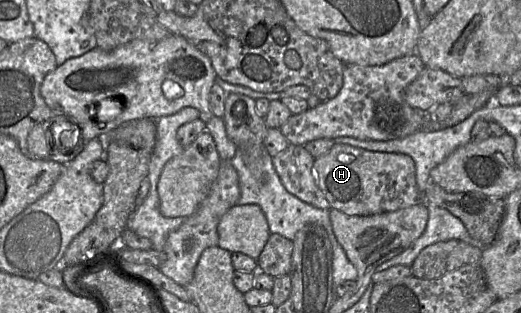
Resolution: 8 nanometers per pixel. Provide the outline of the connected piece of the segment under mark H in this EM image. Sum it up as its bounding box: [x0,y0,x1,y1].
[314,144,423,215]

